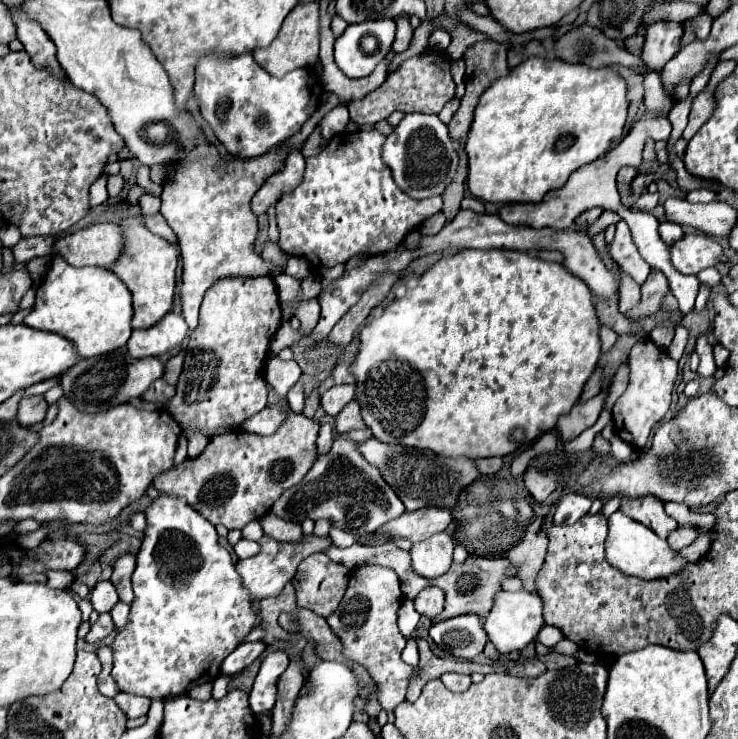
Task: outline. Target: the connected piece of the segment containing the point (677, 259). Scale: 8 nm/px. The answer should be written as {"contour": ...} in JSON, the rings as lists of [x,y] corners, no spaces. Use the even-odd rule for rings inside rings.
{"contour":[[[684,234],[670,248],[672,266],[680,274],[698,274],[704,268],[716,266],[722,256],[722,246],[704,234]]]}

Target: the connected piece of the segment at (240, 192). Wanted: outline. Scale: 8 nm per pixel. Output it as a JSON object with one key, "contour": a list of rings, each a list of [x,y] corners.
{"contour":[[[204,138],[196,150],[186,158],[172,162],[172,172],[160,194],[162,210],[168,226],[178,236],[182,252],[182,316],[190,330],[198,326],[198,308],[204,292],[218,278],[226,276],[262,276],[272,274],[272,266],[254,252],[254,240],[258,232],[256,216],[250,212],[250,200],[268,176],[280,164],[280,152],[270,152],[254,160],[224,162],[218,150]]]}

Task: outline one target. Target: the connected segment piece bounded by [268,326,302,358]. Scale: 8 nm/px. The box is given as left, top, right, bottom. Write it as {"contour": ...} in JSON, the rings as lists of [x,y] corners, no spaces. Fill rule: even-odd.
{"contour":[[[280,326],[280,328],[278,328],[278,332],[272,336],[272,340],[270,340],[270,344],[268,344],[270,358],[272,358],[272,356],[276,356],[282,348],[290,346],[292,342],[296,342],[296,340],[300,340],[300,338],[302,338],[302,334],[300,334],[300,332],[294,332],[290,326]]]}

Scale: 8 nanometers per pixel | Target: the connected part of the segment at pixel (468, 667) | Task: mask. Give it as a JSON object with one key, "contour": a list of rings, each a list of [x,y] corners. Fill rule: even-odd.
{"contour":[[[418,640],[418,650],[420,650],[420,664],[418,664],[418,674],[412,678],[406,700],[414,702],[420,696],[422,684],[426,684],[432,678],[440,678],[444,672],[464,672],[471,675],[472,673],[481,673],[483,675],[494,673],[494,662],[481,664],[473,661],[464,662],[456,658],[438,658],[432,654],[430,646],[426,640]]]}

